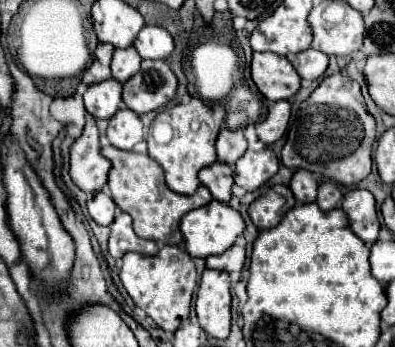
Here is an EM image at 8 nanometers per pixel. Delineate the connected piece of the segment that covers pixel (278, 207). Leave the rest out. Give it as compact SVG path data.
M276 184L250 204L248 214L260 230L266 230L274 228L294 204L296 202L292 198L292 190L286 184Z

